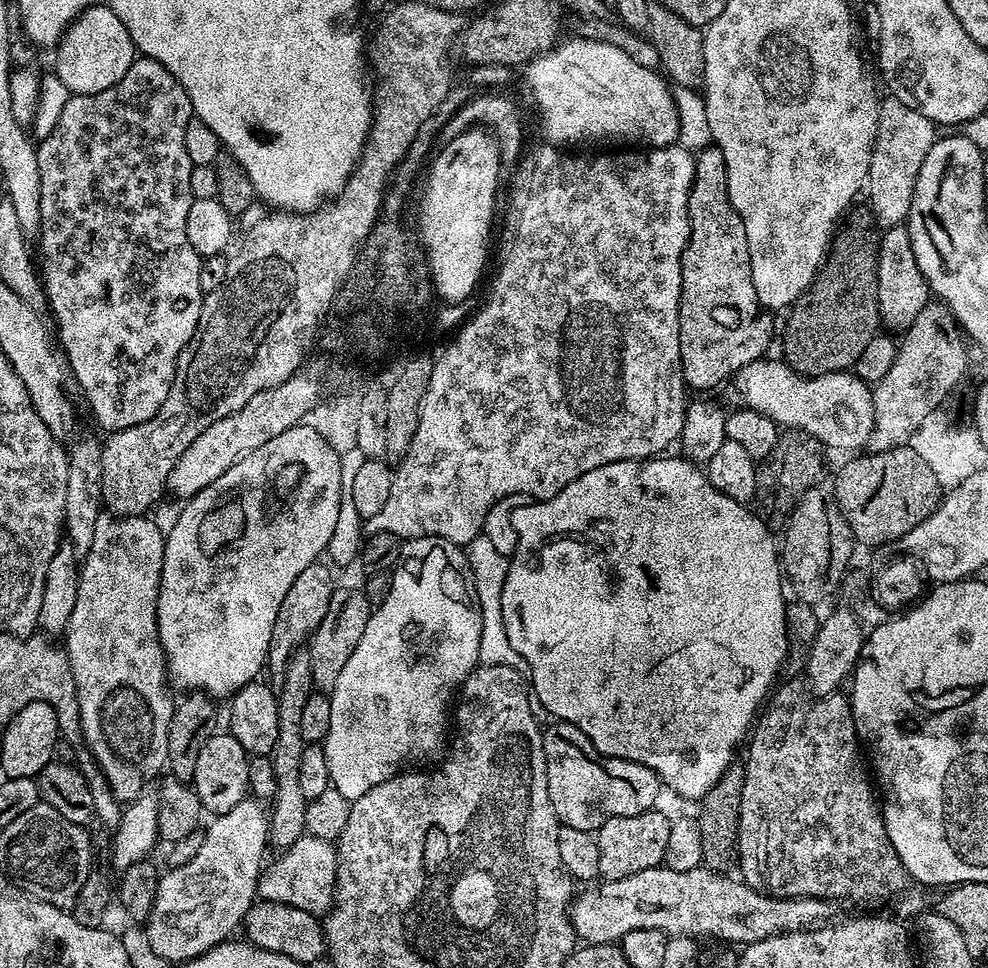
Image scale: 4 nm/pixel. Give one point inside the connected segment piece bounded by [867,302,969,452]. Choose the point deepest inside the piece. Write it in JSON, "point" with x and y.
{"point":[929,365]}

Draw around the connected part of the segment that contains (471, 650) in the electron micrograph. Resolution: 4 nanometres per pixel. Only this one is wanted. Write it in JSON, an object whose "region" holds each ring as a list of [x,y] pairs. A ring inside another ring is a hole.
{"region":[[[413,536],[405,539],[400,545],[399,560],[394,565],[392,572],[392,585],[390,586],[390,594],[386,598],[386,602],[375,605],[372,610],[370,622],[366,622],[366,630],[362,634],[362,639],[358,641],[358,646],[354,646],[354,654],[350,654],[342,674],[338,674],[338,682],[334,682],[334,690],[330,693],[330,730],[326,734],[326,738],[322,741],[324,745],[324,753],[326,754],[326,766],[330,766],[330,778],[332,779],[332,787],[338,790],[338,794],[342,794],[342,798],[346,798],[349,802],[362,798],[362,794],[366,794],[366,790],[370,790],[374,786],[378,786],[382,782],[386,782],[391,776],[400,775],[401,771],[409,766],[428,766],[433,762],[439,761],[446,752],[446,736],[444,740],[444,731],[450,728],[450,709],[454,704],[454,693],[463,685],[464,679],[472,673],[480,664],[480,655],[478,654],[478,642],[482,638],[482,614],[478,606],[478,590],[474,590],[474,574],[470,574],[470,562],[468,561],[467,551],[461,545],[450,542],[446,538],[438,538],[437,536]]]}

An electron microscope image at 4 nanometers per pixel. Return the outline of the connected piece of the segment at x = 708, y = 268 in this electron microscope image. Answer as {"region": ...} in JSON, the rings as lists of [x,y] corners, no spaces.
{"region":[[[715,146],[695,153],[696,169],[690,192],[690,238],[682,254],[682,294],[680,295],[680,361],[684,383],[692,388],[716,388],[723,380],[735,377],[750,362],[761,359],[772,340],[771,315],[762,314],[760,299],[754,290],[750,264],[750,242],[746,242],[746,226],[730,200],[726,158]]]}

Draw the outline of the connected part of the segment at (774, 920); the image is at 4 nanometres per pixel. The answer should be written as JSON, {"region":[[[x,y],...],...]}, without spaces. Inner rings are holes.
{"region":[[[661,866],[638,870],[638,874],[630,874],[630,878],[604,880],[592,886],[597,888],[581,896],[579,893],[573,899],[570,905],[572,928],[584,944],[614,944],[630,934],[630,930],[650,928],[662,930],[669,937],[717,936],[720,940],[747,946],[762,938],[783,932],[802,932],[833,919],[833,905],[827,900],[773,896],[730,877],[703,866],[694,870],[670,870]]]}

